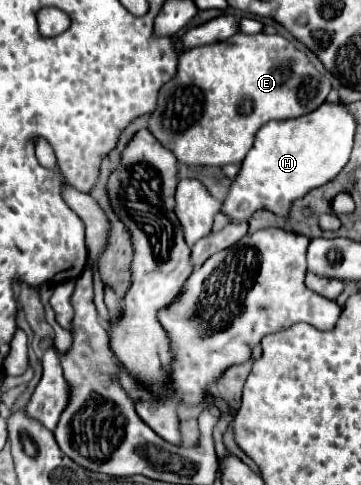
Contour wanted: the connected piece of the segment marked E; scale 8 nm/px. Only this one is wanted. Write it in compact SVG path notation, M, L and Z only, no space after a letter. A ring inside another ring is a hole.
M237 33L233 35L229 41L221 41L221 43L213 43L213 45L203 45L203 47L195 47L195 49L187 49L181 57L179 57L179 65L177 65L177 77L173 83L163 85L163 89L159 91L159 99L157 99L157 111L149 115L149 131L169 149L175 153L175 157L179 159L179 163L185 165L229 165L229 163L239 163L245 159L247 151L253 147L253 139L255 133L273 119L291 119L291 117L301 117L307 115L311 111L315 111L319 105L325 103L327 95L331 91L331 81L315 69L315 65L309 61L309 57L299 51L293 43L287 43L285 37L281 35L267 35L267 33L259 33L259 35L245 35L245 33ZM269 51L277 51L277 57L271 59Z

